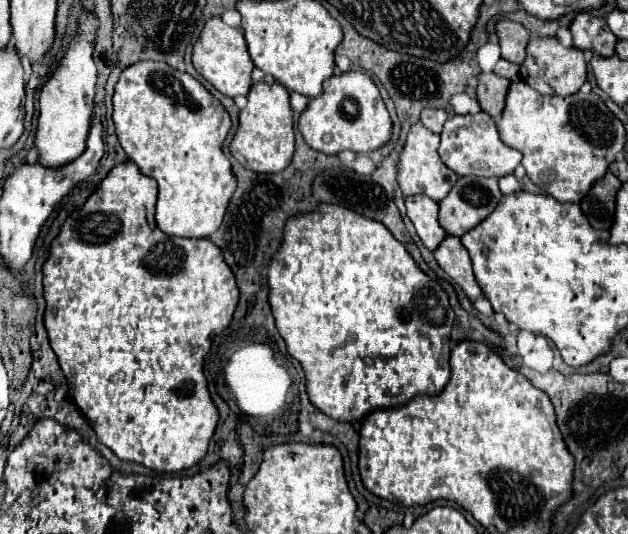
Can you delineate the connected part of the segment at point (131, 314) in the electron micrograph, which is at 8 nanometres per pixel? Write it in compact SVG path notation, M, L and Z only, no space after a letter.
M125 162L115 166L109 176L99 184L99 188L91 194L91 198L75 210L67 222L63 224L59 236L51 242L51 254L43 264L43 294L47 300L45 310L45 328L49 334L49 342L53 352L59 358L59 366L69 380L69 388L75 404L87 416L101 444L111 448L115 456L121 460L139 462L155 472L179 472L195 466L209 448L209 440L215 434L219 424L219 410L213 404L207 388L207 378L203 374L203 360L211 350L211 342L215 334L221 334L233 320L233 314L239 304L239 286L231 268L223 260L223 252L211 244L211 240L187 240L177 236L167 236L155 224L155 200L157 200L157 184L149 176L141 174L137 164Z

